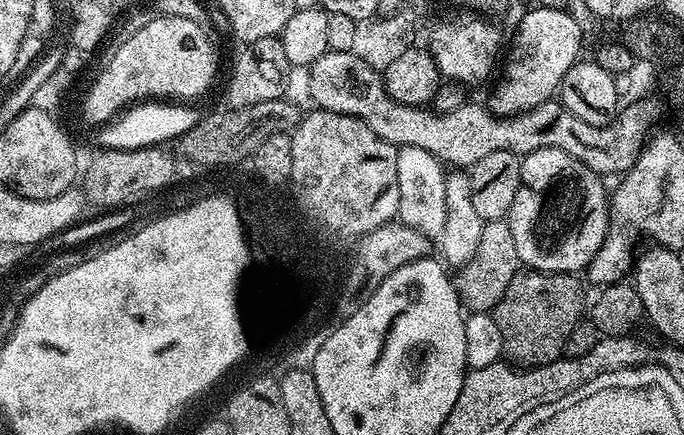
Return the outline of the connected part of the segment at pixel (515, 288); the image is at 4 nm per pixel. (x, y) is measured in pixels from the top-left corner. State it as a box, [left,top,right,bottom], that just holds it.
[494,272,586,364]

